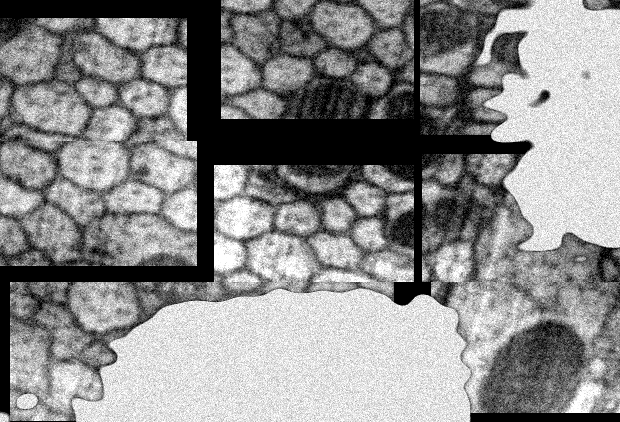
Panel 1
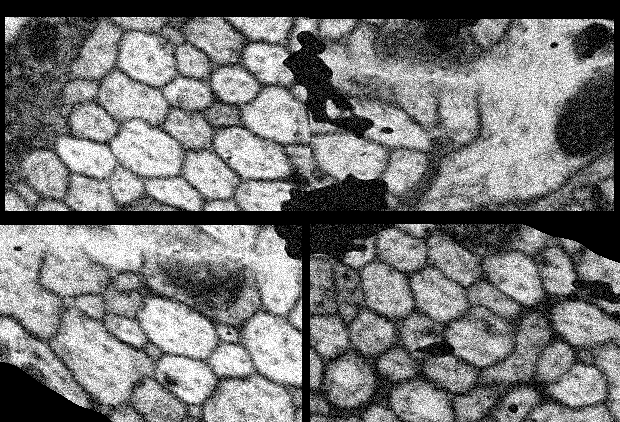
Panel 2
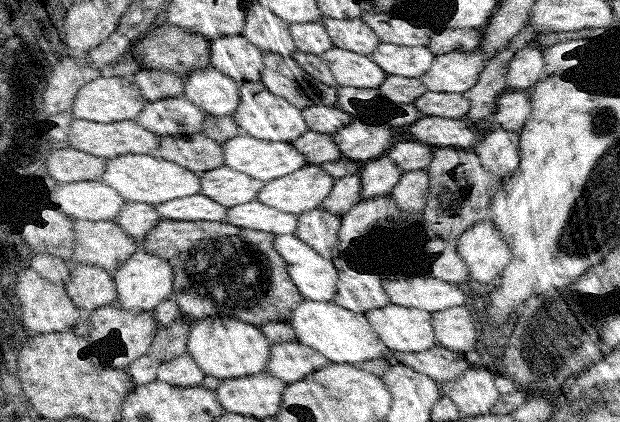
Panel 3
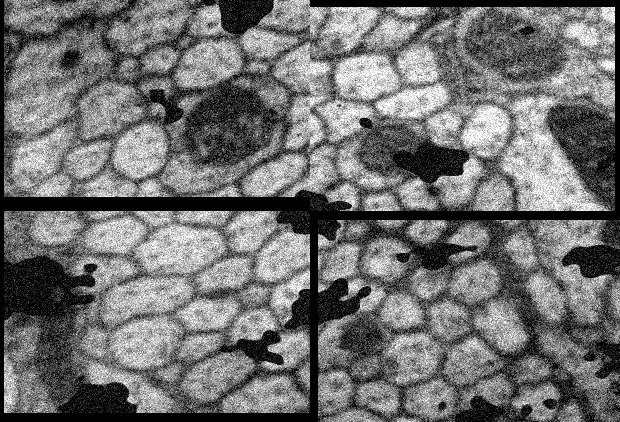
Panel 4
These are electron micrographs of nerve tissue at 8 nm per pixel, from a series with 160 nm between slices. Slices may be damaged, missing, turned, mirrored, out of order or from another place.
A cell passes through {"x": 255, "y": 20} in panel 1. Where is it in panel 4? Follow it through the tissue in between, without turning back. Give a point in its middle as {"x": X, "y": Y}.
{"x": 344, "y": 337}

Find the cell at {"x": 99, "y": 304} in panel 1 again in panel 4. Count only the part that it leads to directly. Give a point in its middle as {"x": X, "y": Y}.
{"x": 142, "y": 149}

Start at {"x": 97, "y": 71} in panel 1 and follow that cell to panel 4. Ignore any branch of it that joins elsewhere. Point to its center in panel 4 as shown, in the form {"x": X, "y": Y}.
{"x": 207, "y": 380}

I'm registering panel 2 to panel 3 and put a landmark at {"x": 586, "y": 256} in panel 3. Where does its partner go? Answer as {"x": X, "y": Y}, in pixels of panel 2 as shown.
{"x": 569, "y": 160}

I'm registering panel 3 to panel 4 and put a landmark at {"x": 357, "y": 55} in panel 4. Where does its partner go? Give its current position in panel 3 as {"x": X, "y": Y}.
{"x": 418, "y": 354}

